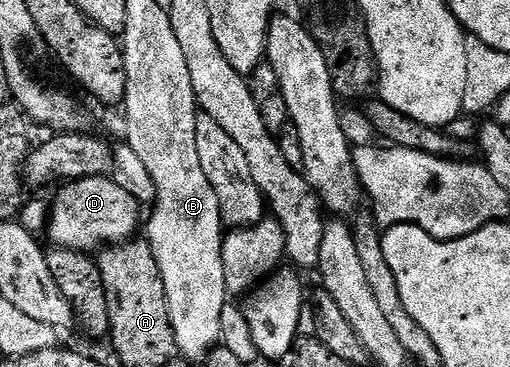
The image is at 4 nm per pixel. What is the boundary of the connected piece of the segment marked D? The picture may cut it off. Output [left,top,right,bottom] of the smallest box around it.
[48,175,142,253]

